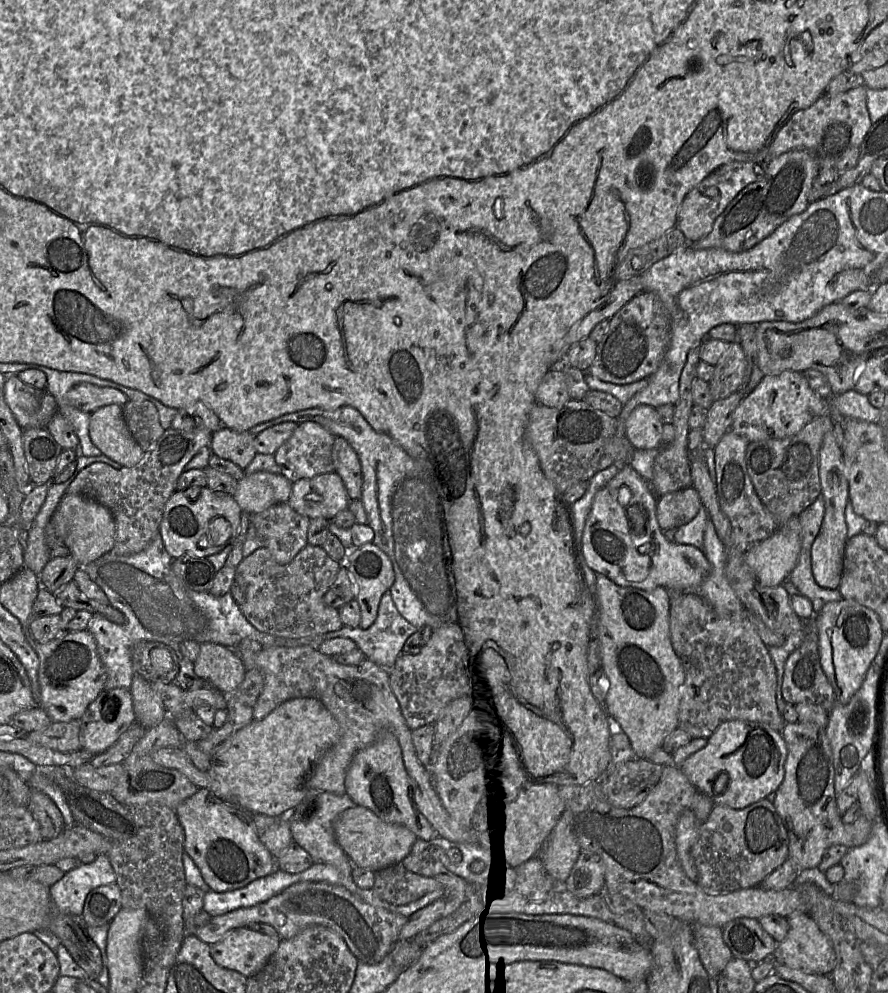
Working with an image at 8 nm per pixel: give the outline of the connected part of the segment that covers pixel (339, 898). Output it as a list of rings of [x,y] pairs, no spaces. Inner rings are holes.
[[[307,881],[292,884],[265,902],[213,916],[206,924],[196,927],[191,934],[213,945],[230,931],[257,922],[273,926],[282,940],[293,938],[308,926],[319,925],[341,936],[359,962],[373,965],[381,962],[399,941],[400,931],[408,918],[368,904],[344,886]]]

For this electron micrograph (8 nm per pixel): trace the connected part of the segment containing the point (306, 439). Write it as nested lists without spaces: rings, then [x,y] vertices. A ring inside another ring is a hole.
[[[316,422],[298,424],[290,438],[288,438],[274,453],[275,462],[281,468],[281,474],[292,483],[312,478],[320,474],[334,471],[332,448],[335,436]]]

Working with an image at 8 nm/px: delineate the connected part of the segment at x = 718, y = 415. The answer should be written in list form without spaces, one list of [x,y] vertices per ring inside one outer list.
[[[738,390],[724,399],[713,401],[706,411],[706,421],[702,428],[706,447],[713,449],[730,430],[733,413],[743,397],[744,394]]]

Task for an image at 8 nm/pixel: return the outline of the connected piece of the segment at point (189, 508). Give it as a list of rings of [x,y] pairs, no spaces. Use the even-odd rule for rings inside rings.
[[[202,487],[196,500],[189,499],[185,491],[175,491],[166,502],[159,532],[167,553],[172,559],[184,555],[193,555],[197,558],[207,558],[217,554],[232,544],[241,524],[242,510],[232,496],[225,493],[215,492],[209,487]],[[218,517],[226,519],[230,523],[229,540],[219,546],[213,546],[213,541],[219,536],[210,535],[210,524]]]

